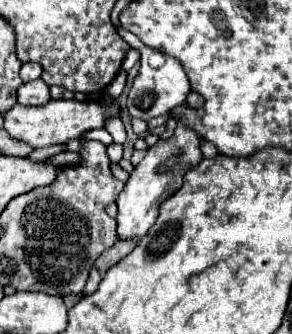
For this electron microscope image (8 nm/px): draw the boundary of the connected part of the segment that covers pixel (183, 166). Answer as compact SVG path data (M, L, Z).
M178 125L170 139L162 139L156 145L148 147L144 159L134 167L122 193L116 197L118 239L142 239L148 233L148 229L158 217L160 203L166 201L170 195L174 195L182 187L182 177L192 167L192 161L202 159L200 141L202 139L194 131Z

